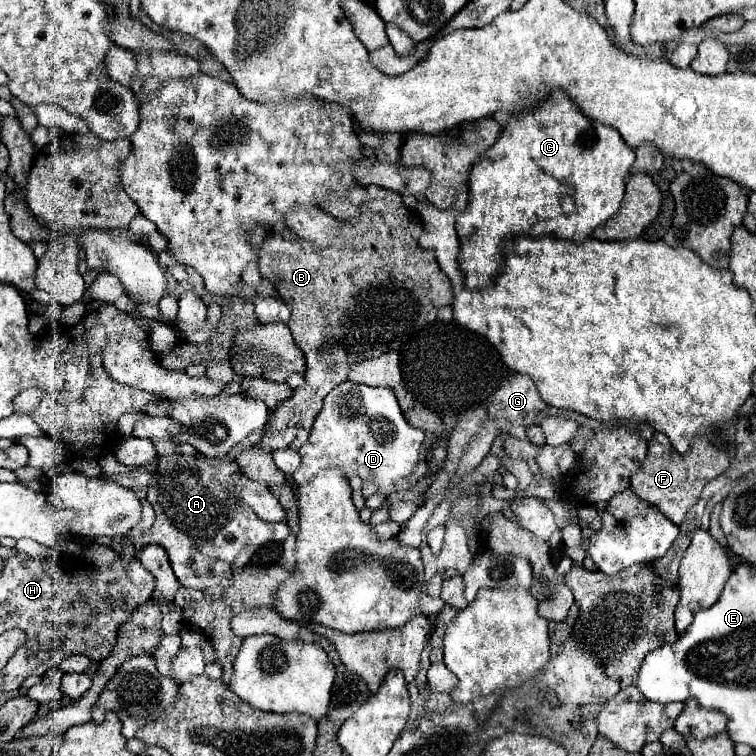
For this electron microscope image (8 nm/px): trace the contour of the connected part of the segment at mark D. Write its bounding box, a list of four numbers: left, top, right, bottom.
[294,382,424,494]

